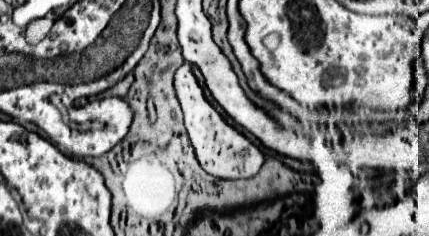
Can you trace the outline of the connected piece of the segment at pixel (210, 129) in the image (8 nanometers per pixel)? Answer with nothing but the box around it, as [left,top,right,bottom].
[174,63,264,179]

